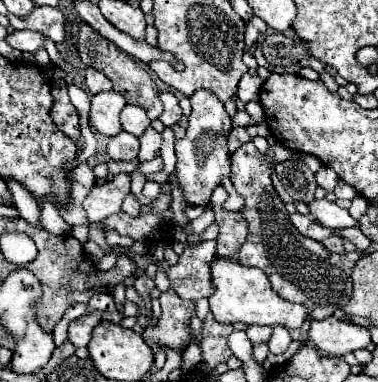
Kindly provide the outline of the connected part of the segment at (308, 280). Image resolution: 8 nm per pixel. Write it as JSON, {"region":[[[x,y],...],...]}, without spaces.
{"region":[[[249,141],[231,155],[231,183],[235,191],[245,199],[245,209],[241,213],[249,221],[247,241],[237,251],[237,257],[241,265],[259,267],[271,281],[271,287],[277,289],[283,299],[305,305],[309,309],[311,319],[325,319],[349,303],[351,269],[361,257],[361,253],[329,253],[323,243],[303,237],[291,225],[285,205],[271,185],[269,163],[289,160],[292,154],[293,152],[281,143],[275,143],[267,149],[267,153],[261,153]]]}

